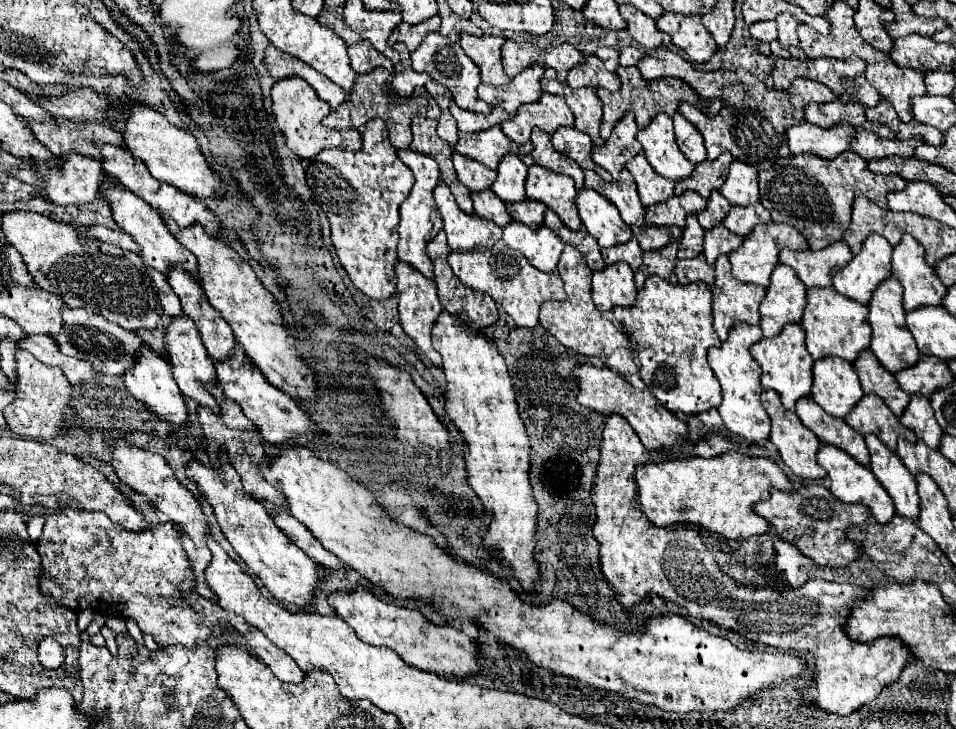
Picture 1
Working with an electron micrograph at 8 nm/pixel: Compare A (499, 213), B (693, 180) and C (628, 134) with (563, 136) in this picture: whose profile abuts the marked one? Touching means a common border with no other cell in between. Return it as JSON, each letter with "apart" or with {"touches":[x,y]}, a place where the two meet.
{"A":"apart","B":"apart","C":{"touches":[599,165]}}

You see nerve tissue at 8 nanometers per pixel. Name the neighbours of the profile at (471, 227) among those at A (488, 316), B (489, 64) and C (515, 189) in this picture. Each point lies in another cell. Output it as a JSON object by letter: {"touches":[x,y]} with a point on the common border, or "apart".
{"A":{"touches":[446,240]},"B":"apart","C":"apart"}

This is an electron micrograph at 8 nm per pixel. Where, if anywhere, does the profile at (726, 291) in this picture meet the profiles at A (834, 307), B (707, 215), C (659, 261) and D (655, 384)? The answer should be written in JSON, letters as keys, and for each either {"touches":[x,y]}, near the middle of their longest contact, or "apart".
{"A":"apart","B":"apart","C":"apart","D":{"touches":[712,317]}}

